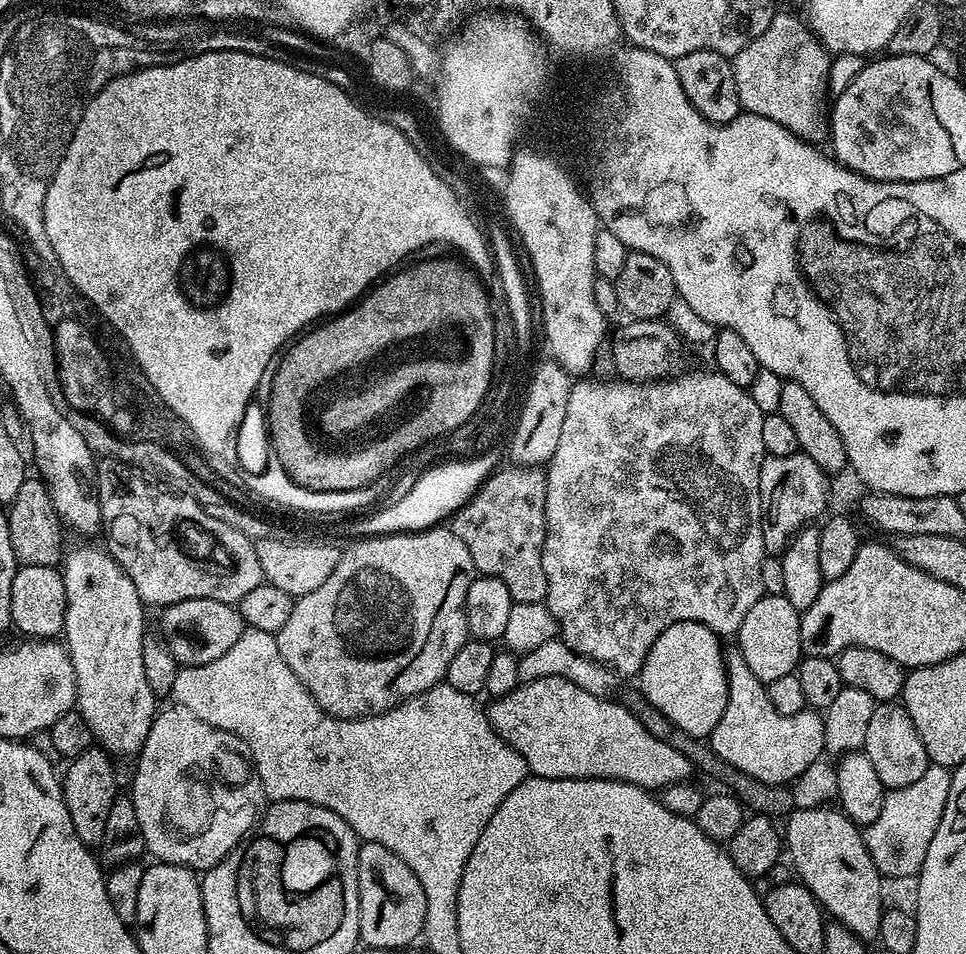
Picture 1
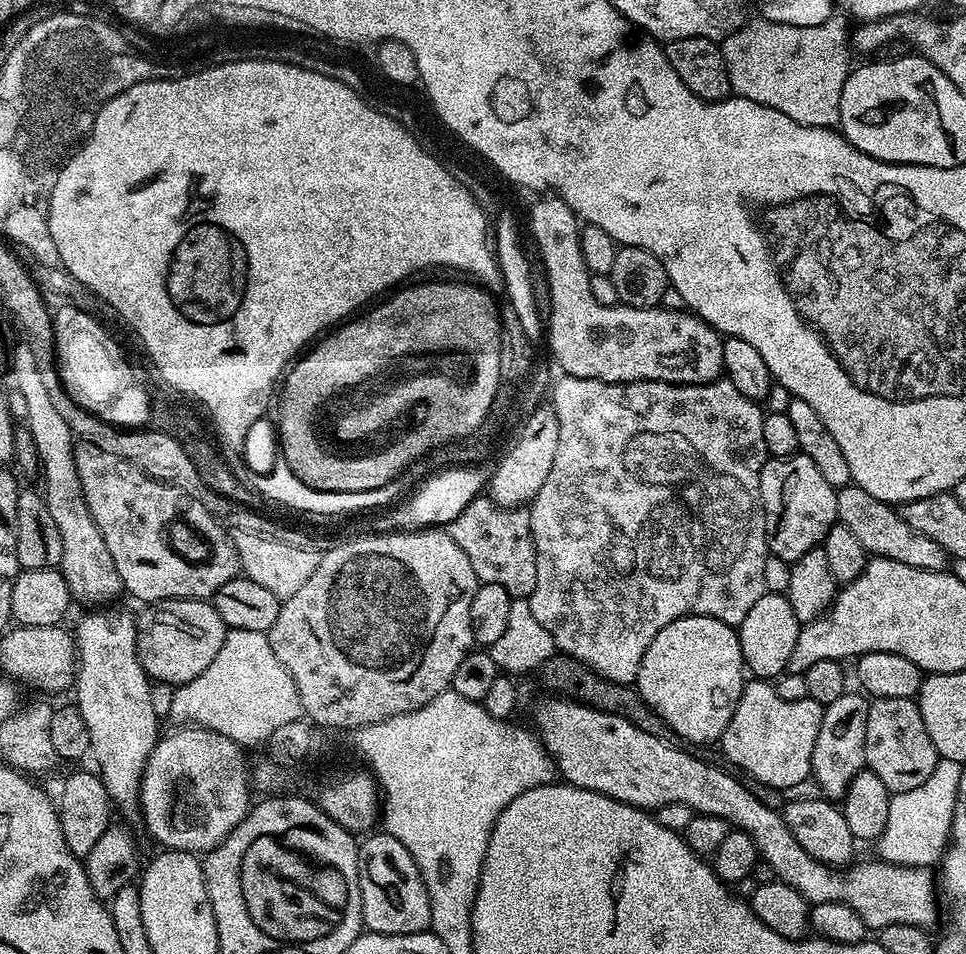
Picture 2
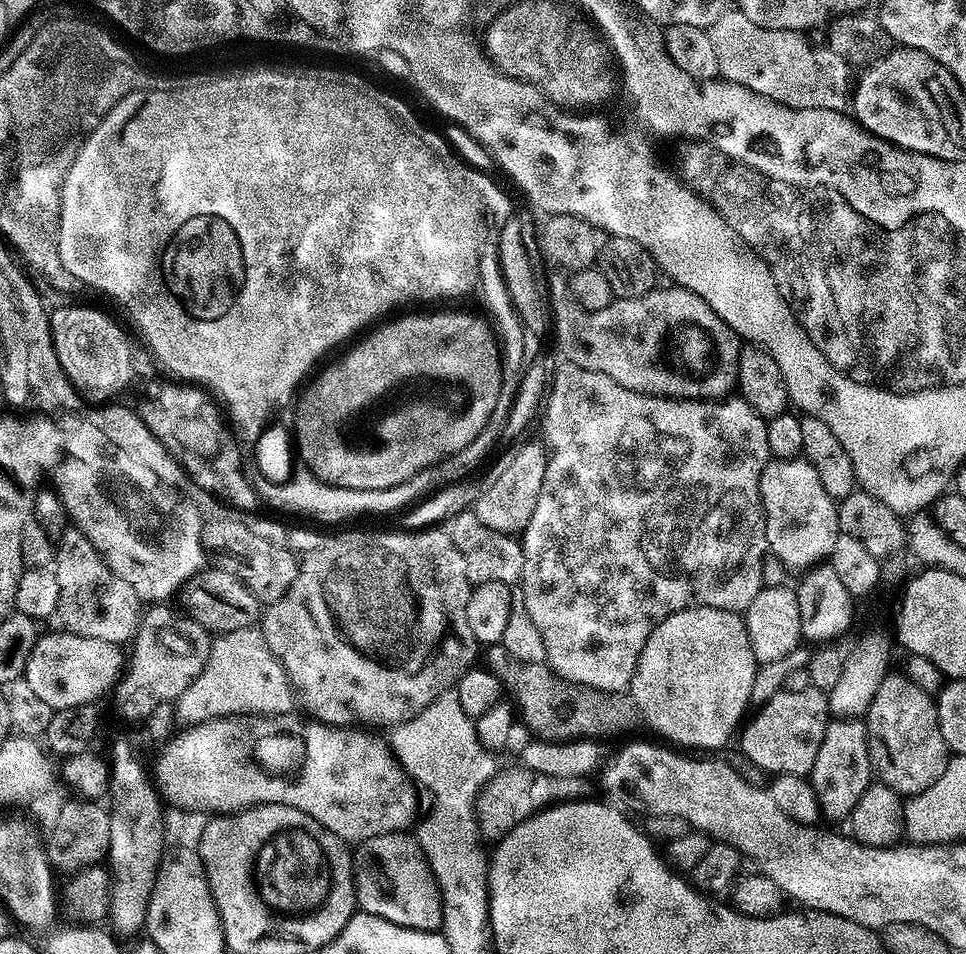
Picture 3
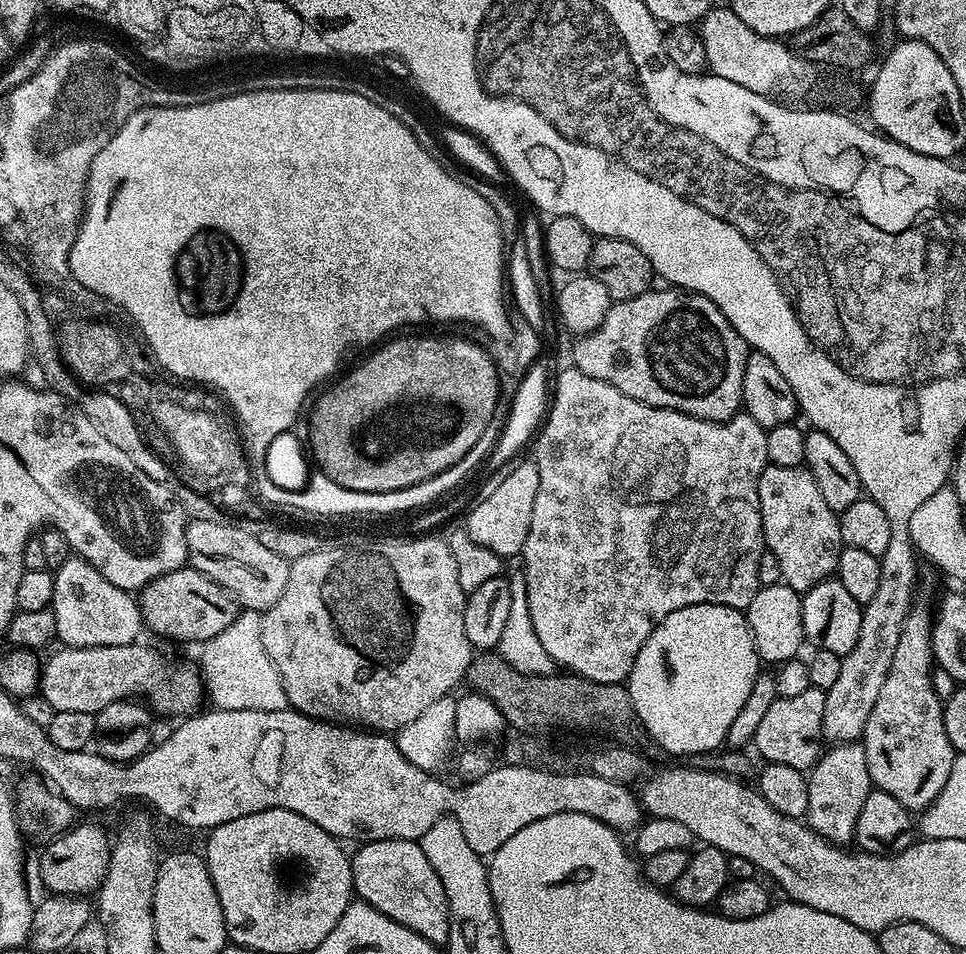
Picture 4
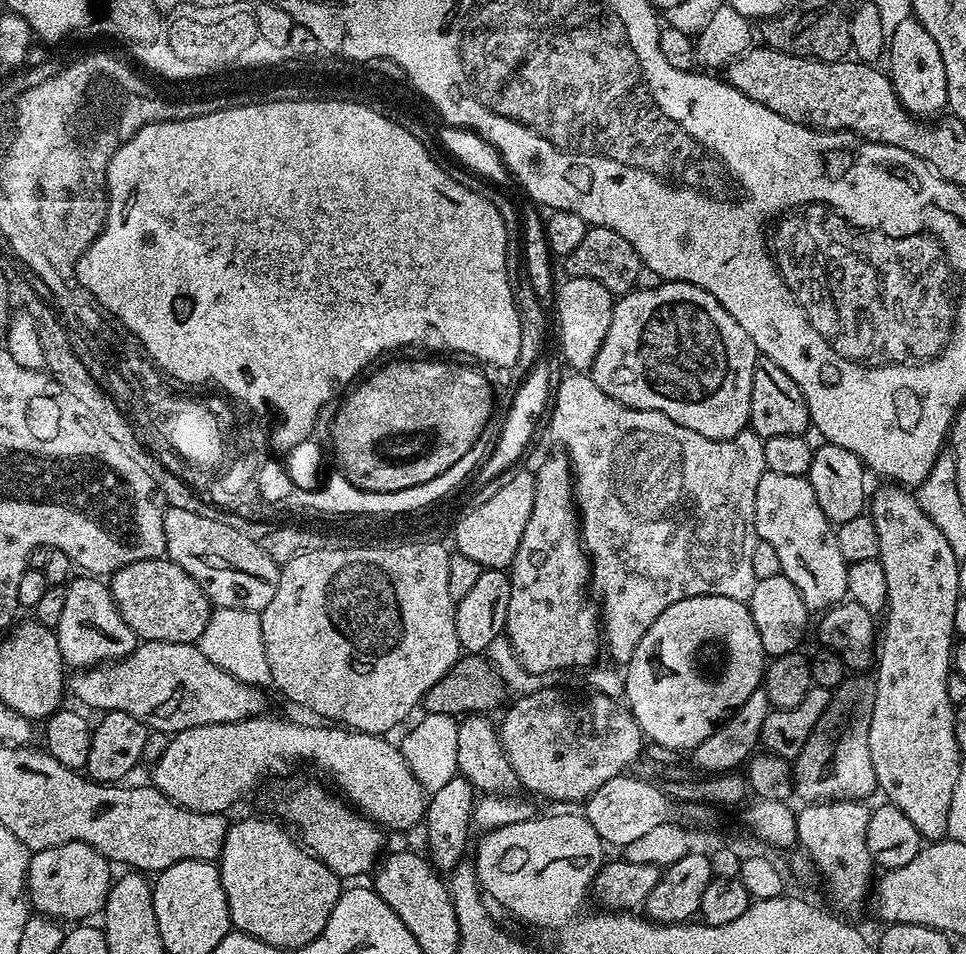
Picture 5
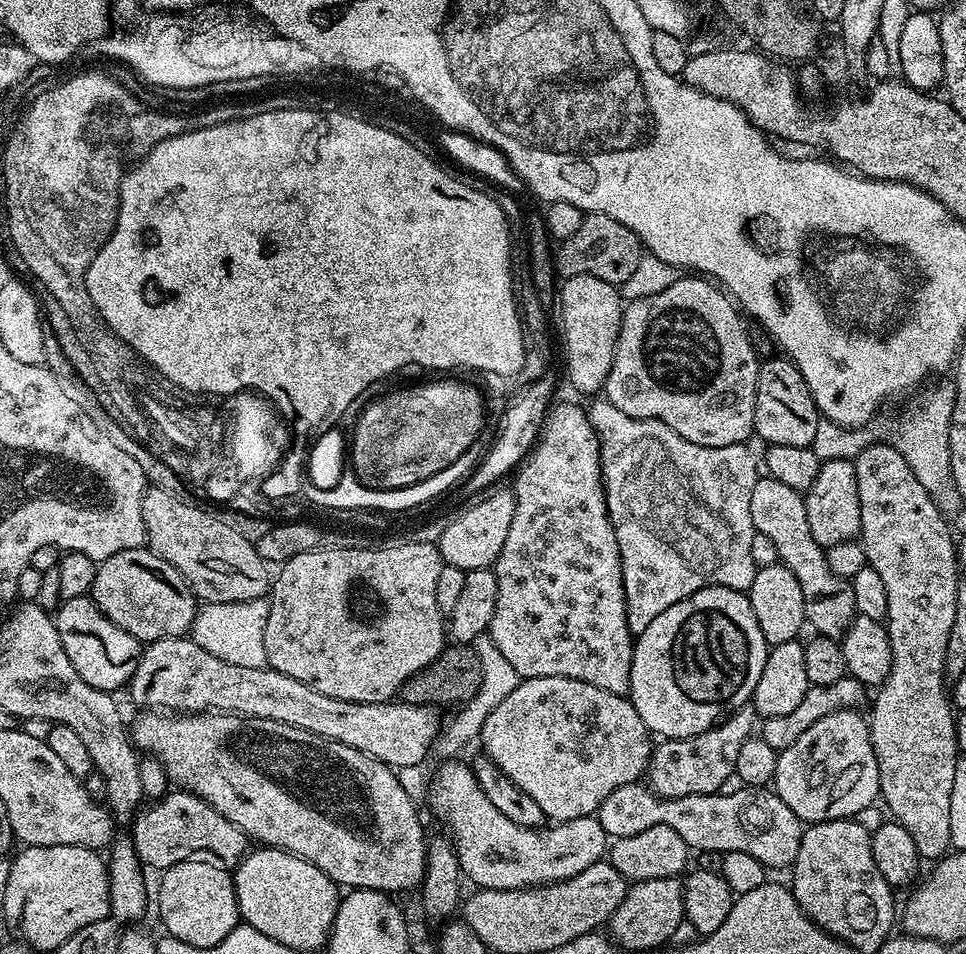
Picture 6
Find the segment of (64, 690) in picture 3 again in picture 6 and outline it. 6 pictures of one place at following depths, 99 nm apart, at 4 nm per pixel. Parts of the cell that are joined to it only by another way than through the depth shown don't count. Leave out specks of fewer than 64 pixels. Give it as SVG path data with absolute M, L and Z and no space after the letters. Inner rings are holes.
M168 636L165 640L151 641L140 653L140 661L130 681L131 688L133 702L141 704L141 709L144 710L163 710L168 714L214 712L250 718L270 718L274 722L286 722L286 726L298 726L302 730L310 730L310 734L318 734L327 740L358 748L367 756L373 756L393 770L423 765L424 755L428 751L430 753L433 751L436 737L440 735L442 727L439 707L403 702L359 704L330 698L298 682L298 678L290 678L290 674L282 674L273 668L234 666L234 662L222 662L222 658L214 658L214 654L202 650L202 646L184 636Z

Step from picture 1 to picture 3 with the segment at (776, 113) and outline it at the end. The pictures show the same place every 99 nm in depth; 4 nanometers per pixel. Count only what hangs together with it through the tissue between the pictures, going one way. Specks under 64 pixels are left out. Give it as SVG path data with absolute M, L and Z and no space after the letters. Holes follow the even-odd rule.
M739 10L725 12L723 18L712 25L710 33L715 53L718 54L719 75L727 83L746 86L746 90L754 90L754 94L770 98L787 108L801 108L802 110L817 108L844 112L849 107L850 65L827 43L815 44L810 37L803 36L795 27L790 30L770 30L766 26L758 26L758 22L750 22L750 18L746 18L746 14Z

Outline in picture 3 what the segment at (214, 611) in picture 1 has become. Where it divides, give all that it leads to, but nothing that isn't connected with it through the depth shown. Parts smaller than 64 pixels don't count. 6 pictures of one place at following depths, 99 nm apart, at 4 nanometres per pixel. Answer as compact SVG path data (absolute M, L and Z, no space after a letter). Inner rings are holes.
M156 602L156 603L153 603L153 604L152 604L152 605L151 605L151 606L148 606L148 607L145 607L145 608L144 608L144 609L143 609L143 612L142 612L142 615L141 615L141 617L140 617L140 625L138 625L138 626L137 626L137 628L136 628L136 635L135 635L135 636L133 636L133 637L132 637L132 639L131 639L131 641L130 641L130 649L131 649L131 648L132 648L132 653L131 653L131 652L130 652L130 651L129 651L129 652L128 652L128 653L127 653L127 656L126 656L126 667L125 667L125 669L124 669L124 671L123 671L123 673L122 673L122 675L121 675L121 676L120 676L120 678L119 678L119 680L118 680L118 685L117 685L117 686L116 686L116 687L115 687L115 690L114 690L114 693L115 693L115 692L116 692L116 698L117 698L117 700L118 700L118 701L119 701L119 702L120 702L120 710L121 710L121 712L122 712L122 713L123 713L123 714L124 714L124 715L125 715L125 716L126 716L126 717L127 717L127 718L128 718L128 719L130 719L130 720L138 720L138 722L140 722L140 721L143 721L143 720L144 720L144 719L145 719L145 717L148 717L148 715L149 715L149 714L150 714L150 712L151 712L151 711L152 711L152 710L154 710L154 706L156 706L156 705L158 705L158 704L159 704L159 703L166 703L166 702L168 702L168 701L175 701L175 699L176 699L176 697L177 697L177 696L179 696L179 695L180 695L180 692L181 692L181 691L182 691L182 690L186 690L186 686L190 686L190 682L194 682L194 678L198 678L198 674L202 674L202 666L206 666L206 662L207 662L207 661L208 661L208 659L209 659L209 658L210 658L210 650L211 650L211 649L212 649L212 641L213 641L213 639L214 639L214 636L213 636L213 633L211 633L211 632L208 632L208 631L206 631L206 630L205 630L205 629L204 629L204 628L202 628L202 627L197 627L197 623L196 623L196 620L195 620L195 618L194 618L194 617L192 617L192 616L189 616L189 615L188 615L188 613L187 613L187 612L185 612L185 611L183 611L183 610L181 610L181 609L180 609L180 608L179 608L179 607L176 607L176 608L177 608L177 609L176 609L176 608L171 608L171 607L172 607L172 606L173 606L173 605L172 605L172 604L171 604L171 603L168 603L168 602ZM196 627L197 627L197 628L196 628ZM176 628L193 628L193 629L195 629L195 628L196 628L196 629L195 629L195 631L196 631L196 644L195 644L195 642L194 642L194 641L192 641L192 640L191 640L191 638L190 638L190 637L188 637L188 636L187 636L187 634L186 634L186 633L184 633L184 632L179 632L179 630L178 630L178 629L176 629Z

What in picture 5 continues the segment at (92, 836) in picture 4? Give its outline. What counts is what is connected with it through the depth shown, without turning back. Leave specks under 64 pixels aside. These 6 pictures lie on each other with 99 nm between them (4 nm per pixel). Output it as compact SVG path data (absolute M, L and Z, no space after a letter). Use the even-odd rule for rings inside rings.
M66 842L50 850L31 853L26 896L31 907L41 916L51 916L57 922L88 922L95 912L96 915L103 913L113 883L113 865L105 856L98 854L92 844Z

